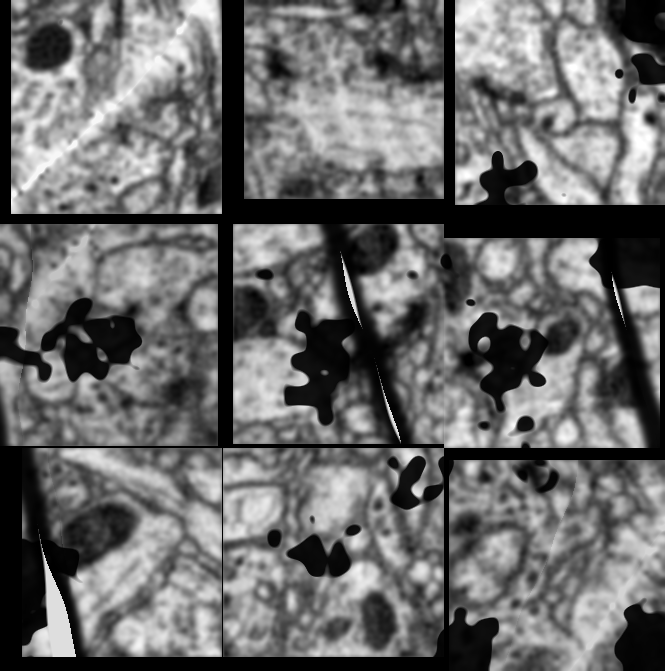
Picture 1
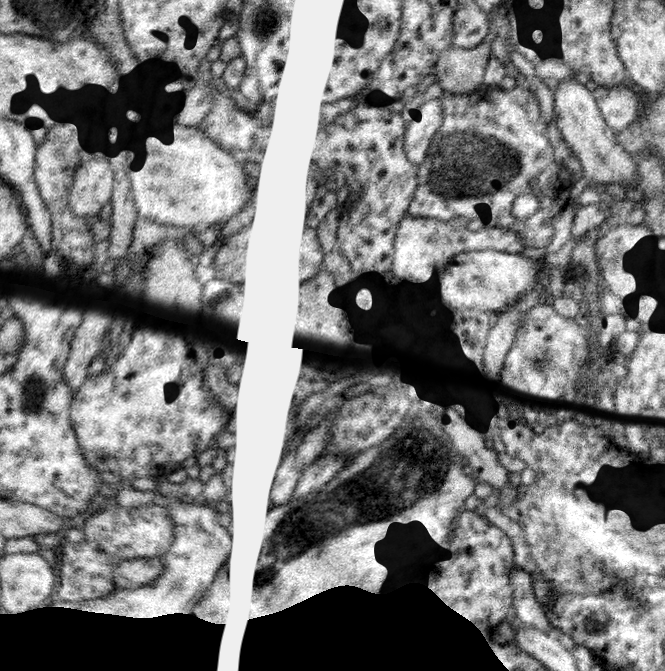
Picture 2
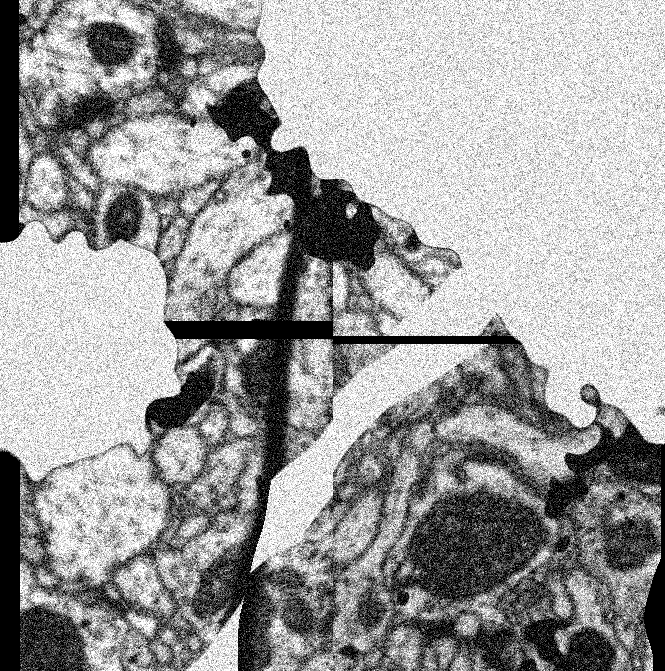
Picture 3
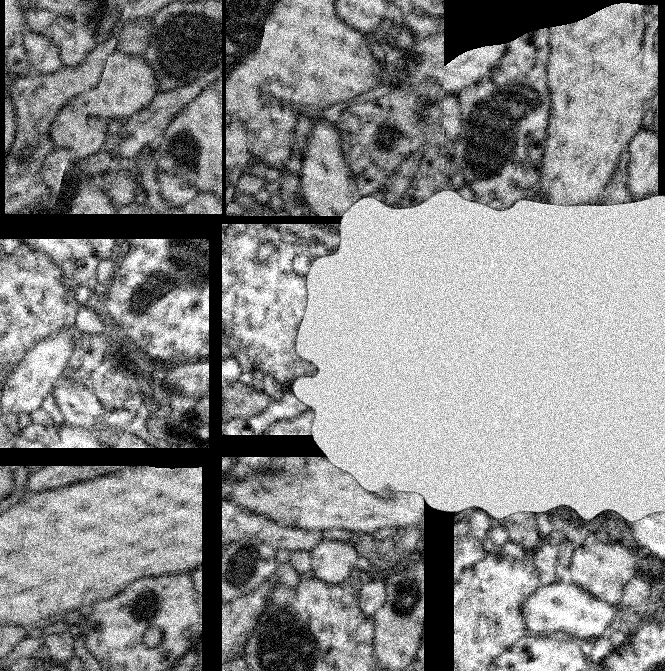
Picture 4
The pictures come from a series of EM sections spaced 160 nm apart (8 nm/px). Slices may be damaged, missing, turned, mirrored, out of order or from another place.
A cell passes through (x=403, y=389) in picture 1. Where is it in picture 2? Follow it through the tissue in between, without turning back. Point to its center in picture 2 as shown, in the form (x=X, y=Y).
(x=369, y=144)

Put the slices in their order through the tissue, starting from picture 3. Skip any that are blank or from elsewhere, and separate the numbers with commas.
3, 4, 1, 2

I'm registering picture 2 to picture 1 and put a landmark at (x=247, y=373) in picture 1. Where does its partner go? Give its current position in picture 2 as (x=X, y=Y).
(x=58, y=71)

